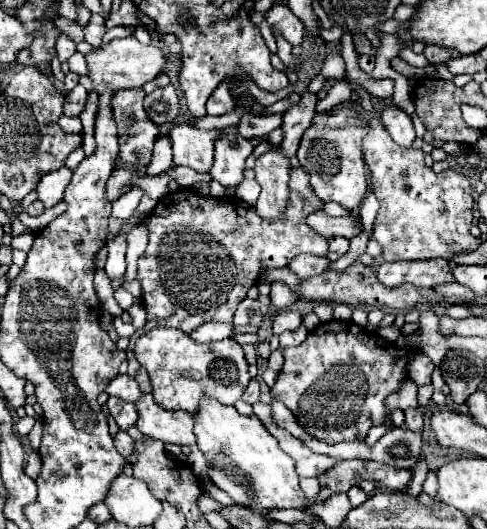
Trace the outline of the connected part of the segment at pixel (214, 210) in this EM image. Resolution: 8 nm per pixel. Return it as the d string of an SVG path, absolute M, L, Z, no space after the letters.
M302 168L290 170L290 196L288 206L276 222L268 222L256 214L252 204L246 204L236 196L212 198L200 196L190 188L170 192L162 200L158 200L156 208L152 210L150 226L150 242L146 252L138 258L138 276L136 280L142 286L142 306L146 310L146 326L142 332L152 330L156 326L166 328L180 328L182 332L192 332L204 322L228 322L232 324L232 316L236 306L246 298L250 286L256 286L264 268L284 268L292 258L298 254L314 254L326 256L328 254L328 238L316 234L312 228L306 226L306 216L322 210L324 202L316 198L310 178Z

